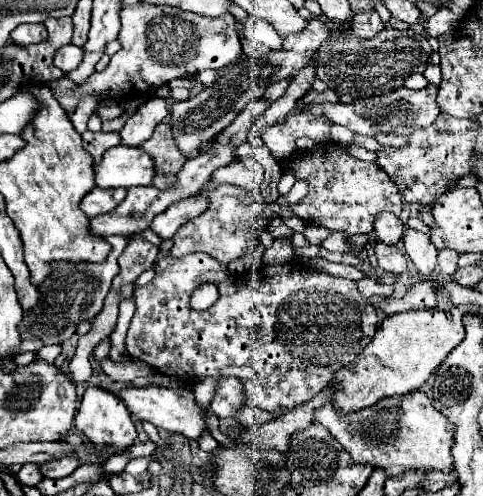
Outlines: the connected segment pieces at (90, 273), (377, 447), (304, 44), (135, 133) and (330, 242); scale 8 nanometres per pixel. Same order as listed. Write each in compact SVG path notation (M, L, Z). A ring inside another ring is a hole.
M103 237L111 243L111 253L103 263L71 263L71 261L57 261L51 271L51 277L37 287L39 301L35 309L23 313L23 325L19 325L19 333L23 333L23 343L19 351L33 351L37 353L45 345L63 343L67 341L81 321L91 321L101 309L103 301L111 289L111 281L115 273L119 273L117 257L127 245L127 237ZM41 307L41 311L39 311Z
M421 391L387 397L371 409L363 409L359 413L349 415L337 415L333 407L325 403L315 411L315 423L325 425L329 433L343 445L343 449L353 457L355 463L369 463L373 467L381 467L389 477L405 471L455 471L451 457L455 429L447 421L447 417L433 407L431 399Z
M315 17L309 21L309 25L307 25L307 29L303 29L303 33L287 35L287 39L283 39L283 45L279 51L269 51L263 57L243 55L235 65L223 67L219 71L219 79L211 87L205 87L201 93L191 95L185 101L173 103L169 125L173 129L173 137L175 137L175 143L179 145L179 151L187 159L193 159L195 155L199 155L201 143L213 141L213 137L219 131L223 131L245 109L247 103L251 103L253 99L259 99L259 89L267 89L275 81L295 77L311 61L315 49L327 37L329 37L327 25L319 17Z
M153 97L149 101L145 101L143 105L139 105L135 115L129 117L125 127L121 129L123 145L137 147L143 141L147 141L153 135L153 129L157 127L157 123L161 123L167 115L169 115L169 111L165 107L163 97Z
M333 233L327 241L323 241L323 247L329 251L341 251L341 253L351 253L351 255L357 255L361 251L361 247L351 247L343 233Z

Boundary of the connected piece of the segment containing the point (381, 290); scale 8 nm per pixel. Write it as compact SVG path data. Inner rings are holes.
M361 279L357 281L359 291L369 299L369 297L389 297L391 295L391 285L383 285L371 279Z

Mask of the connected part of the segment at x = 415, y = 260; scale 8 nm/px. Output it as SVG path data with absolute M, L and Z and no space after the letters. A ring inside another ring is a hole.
M407 227L403 233L403 247L407 259L417 267L423 277L431 277L431 271L437 267L437 249L431 245L429 235L417 229Z

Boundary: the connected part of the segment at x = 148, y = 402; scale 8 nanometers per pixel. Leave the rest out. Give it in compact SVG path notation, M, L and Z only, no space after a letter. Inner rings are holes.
M147 385L147 387L125 387L117 393L121 401L127 405L129 413L137 417L139 421L149 421L157 429L165 429L171 433L181 433L187 439L199 439L199 435L207 429L205 425L205 411L201 411L195 403L195 397L187 389L167 389L167 387L157 387L157 385Z

